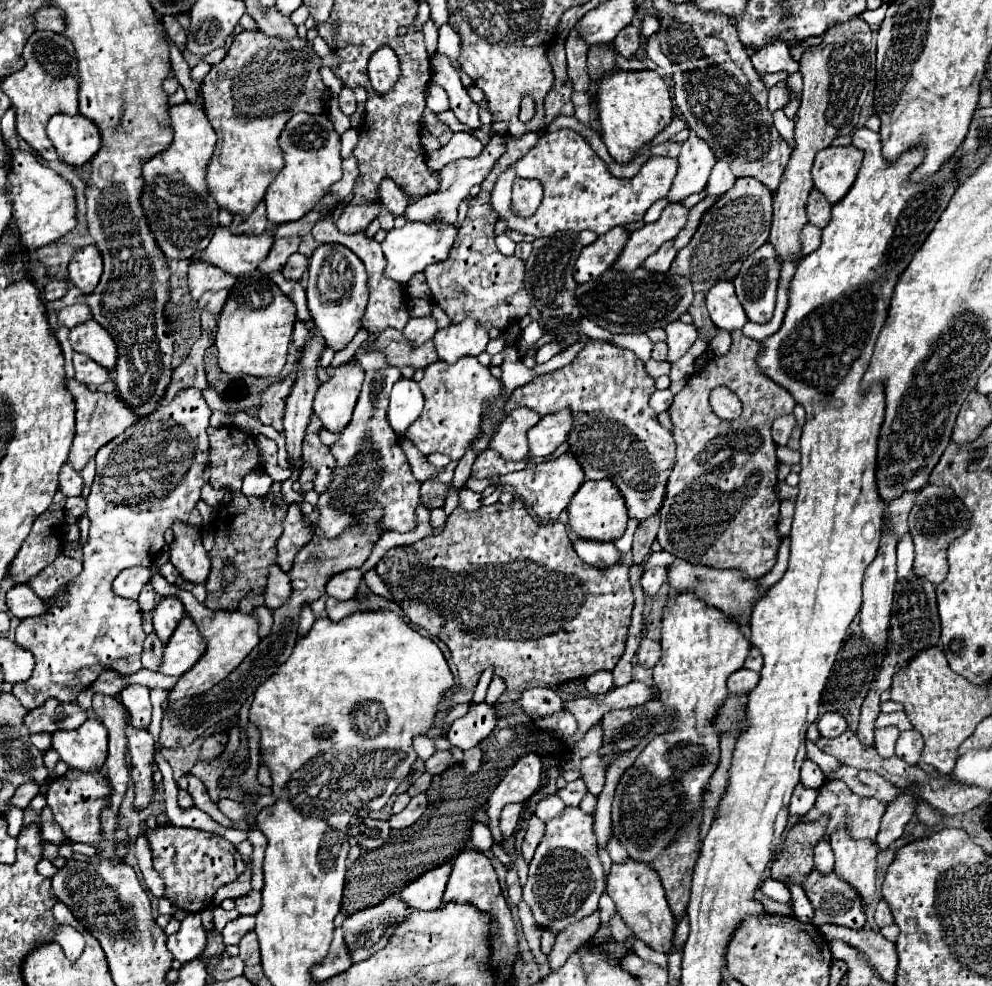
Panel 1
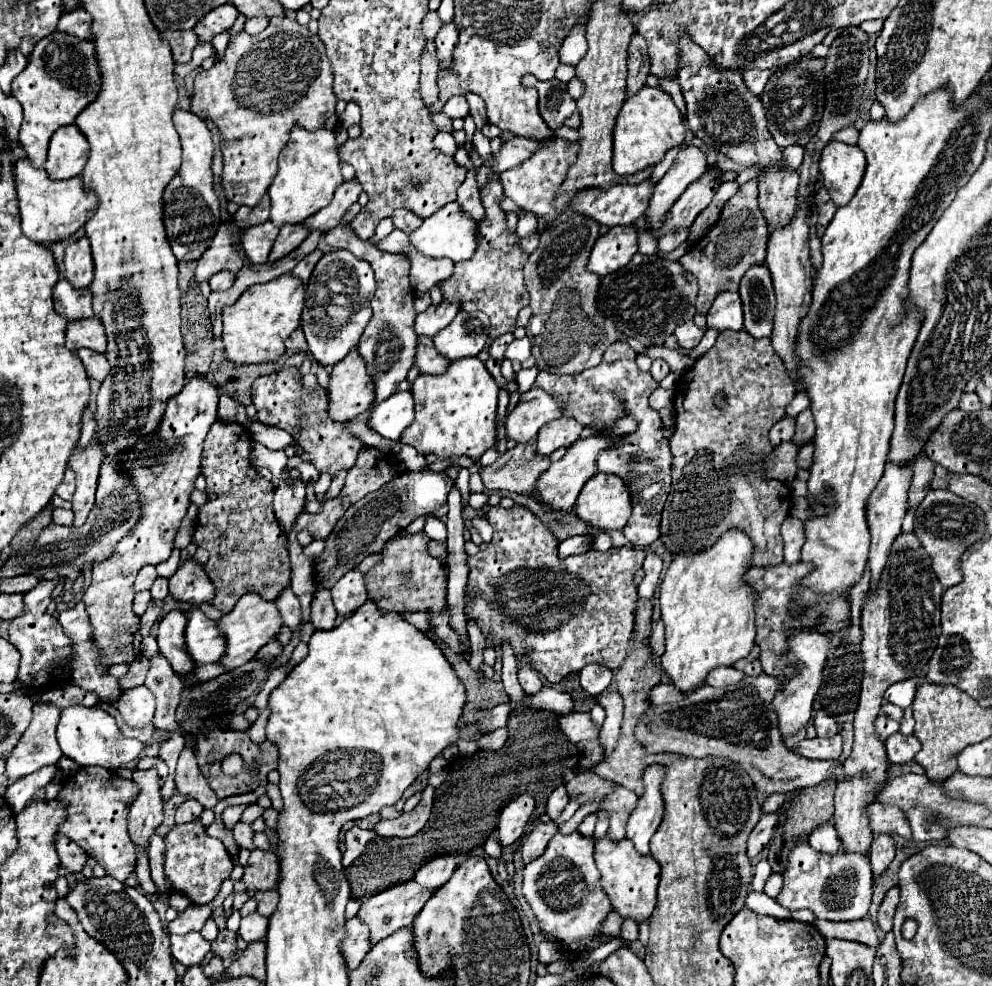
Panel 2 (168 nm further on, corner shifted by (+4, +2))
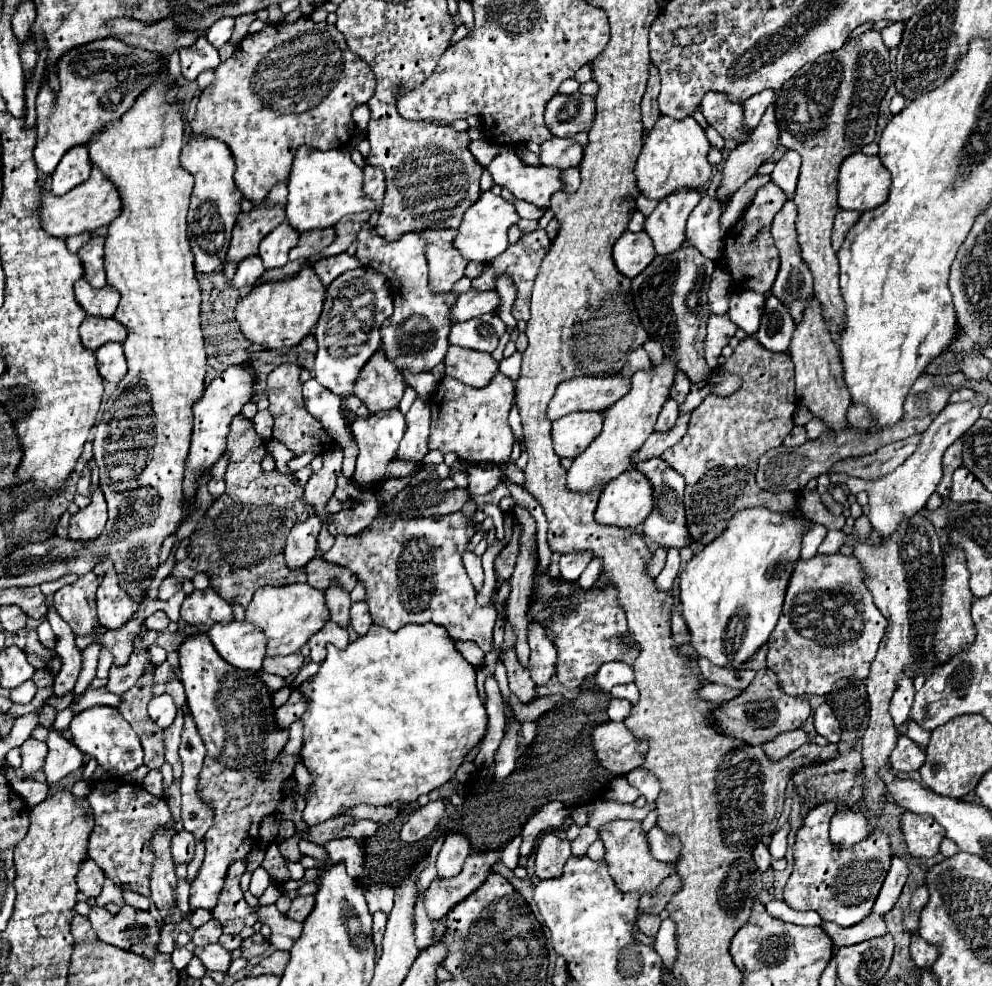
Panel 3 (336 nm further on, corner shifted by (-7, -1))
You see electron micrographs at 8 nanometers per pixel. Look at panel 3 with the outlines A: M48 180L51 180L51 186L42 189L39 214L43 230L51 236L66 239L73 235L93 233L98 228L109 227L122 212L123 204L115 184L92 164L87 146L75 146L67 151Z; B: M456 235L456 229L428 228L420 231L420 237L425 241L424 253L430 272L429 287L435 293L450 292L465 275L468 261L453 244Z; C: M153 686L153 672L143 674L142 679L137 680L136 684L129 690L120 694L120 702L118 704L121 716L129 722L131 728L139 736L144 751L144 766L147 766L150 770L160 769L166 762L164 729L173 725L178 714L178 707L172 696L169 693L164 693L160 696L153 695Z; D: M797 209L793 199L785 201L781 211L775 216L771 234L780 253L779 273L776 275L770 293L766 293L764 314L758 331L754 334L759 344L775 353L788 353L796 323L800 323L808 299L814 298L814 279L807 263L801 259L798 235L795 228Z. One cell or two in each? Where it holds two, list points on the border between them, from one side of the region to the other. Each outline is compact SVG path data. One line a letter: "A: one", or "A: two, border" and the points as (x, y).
A: two, border (94, 166), (87, 179), (62, 195), (53, 194), (46, 186)
B: one
C: two, border (153, 695), (148, 701), (147, 712), (152, 720), (163, 729)
D: two, border (770, 293), (778, 299), (795, 323)

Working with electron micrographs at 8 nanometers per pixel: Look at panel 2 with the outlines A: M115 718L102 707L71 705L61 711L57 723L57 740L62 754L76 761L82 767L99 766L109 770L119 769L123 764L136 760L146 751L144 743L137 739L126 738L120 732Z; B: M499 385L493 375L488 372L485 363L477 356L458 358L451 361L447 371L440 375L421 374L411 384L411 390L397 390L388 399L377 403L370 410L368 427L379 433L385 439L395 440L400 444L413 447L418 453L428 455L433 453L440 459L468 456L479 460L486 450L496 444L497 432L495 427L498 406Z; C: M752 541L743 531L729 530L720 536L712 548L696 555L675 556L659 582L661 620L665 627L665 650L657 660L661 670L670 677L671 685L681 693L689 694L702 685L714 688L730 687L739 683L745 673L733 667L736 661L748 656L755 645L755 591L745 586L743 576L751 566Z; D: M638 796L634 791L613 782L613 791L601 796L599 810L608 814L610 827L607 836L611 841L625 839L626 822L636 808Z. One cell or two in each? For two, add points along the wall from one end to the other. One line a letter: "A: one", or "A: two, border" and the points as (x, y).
A: one
B: two, border (411, 390), (414, 401), (414, 417), (412, 422), (401, 433), (398, 441)
C: two, border (732, 666), (715, 666), (707, 674), (706, 683)
D: one

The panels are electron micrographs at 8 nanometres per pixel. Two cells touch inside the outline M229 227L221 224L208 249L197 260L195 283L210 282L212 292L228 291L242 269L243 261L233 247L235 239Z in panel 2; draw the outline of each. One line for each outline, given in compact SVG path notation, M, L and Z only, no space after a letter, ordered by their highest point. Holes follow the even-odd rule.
M221 224L208 249L200 256L200 260L197 260L194 275L196 284L209 281L210 277L222 271L229 271L237 276L242 269L243 261L233 247L235 239L231 235L229 227Z
M222 271L217 275L210 277L210 289L212 289L212 292L228 291L228 289L232 287L235 280L236 276L233 275L233 273L229 273L229 271Z

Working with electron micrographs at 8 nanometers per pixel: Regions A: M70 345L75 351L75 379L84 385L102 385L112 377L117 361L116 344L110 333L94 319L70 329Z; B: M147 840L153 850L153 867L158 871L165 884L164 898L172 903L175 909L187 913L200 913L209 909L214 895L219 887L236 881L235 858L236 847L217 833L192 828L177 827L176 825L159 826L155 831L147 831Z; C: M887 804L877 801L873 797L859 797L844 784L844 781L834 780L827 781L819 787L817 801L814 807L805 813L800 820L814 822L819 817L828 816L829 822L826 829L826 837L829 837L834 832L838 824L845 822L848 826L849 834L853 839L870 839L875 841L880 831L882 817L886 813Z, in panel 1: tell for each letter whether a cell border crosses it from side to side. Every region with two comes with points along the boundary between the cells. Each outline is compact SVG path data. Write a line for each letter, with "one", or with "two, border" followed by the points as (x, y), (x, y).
A: two, border (75, 352), (89, 356), (112, 372)
B: one
C: one

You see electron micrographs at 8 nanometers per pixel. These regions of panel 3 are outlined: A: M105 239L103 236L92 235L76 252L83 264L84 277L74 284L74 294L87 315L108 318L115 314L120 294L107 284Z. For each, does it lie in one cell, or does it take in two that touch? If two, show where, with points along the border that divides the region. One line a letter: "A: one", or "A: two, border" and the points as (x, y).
A: two, border (84, 277), (93, 287), (107, 286)

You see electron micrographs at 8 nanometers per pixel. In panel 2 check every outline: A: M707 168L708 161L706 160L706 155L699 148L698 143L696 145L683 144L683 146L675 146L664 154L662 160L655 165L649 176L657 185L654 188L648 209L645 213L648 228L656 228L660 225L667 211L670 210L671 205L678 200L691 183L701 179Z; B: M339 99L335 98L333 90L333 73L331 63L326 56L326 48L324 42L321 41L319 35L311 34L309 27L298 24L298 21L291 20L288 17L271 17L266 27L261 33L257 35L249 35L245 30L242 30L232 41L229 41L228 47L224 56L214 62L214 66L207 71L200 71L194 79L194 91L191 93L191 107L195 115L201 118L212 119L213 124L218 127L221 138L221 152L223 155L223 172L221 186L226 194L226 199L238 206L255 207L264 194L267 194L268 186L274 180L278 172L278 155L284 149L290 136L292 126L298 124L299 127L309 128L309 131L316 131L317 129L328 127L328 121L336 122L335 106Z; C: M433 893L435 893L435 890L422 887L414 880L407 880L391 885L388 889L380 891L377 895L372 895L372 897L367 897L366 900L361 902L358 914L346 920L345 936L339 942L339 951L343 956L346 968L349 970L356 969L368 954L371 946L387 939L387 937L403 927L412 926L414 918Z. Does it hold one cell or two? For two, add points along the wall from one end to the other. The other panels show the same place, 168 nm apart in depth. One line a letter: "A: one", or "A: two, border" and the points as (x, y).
A: two, border (681, 146), (671, 165), (657, 183)
B: one
C: two, border (354, 916), (359, 918), (367, 927), (370, 946)

